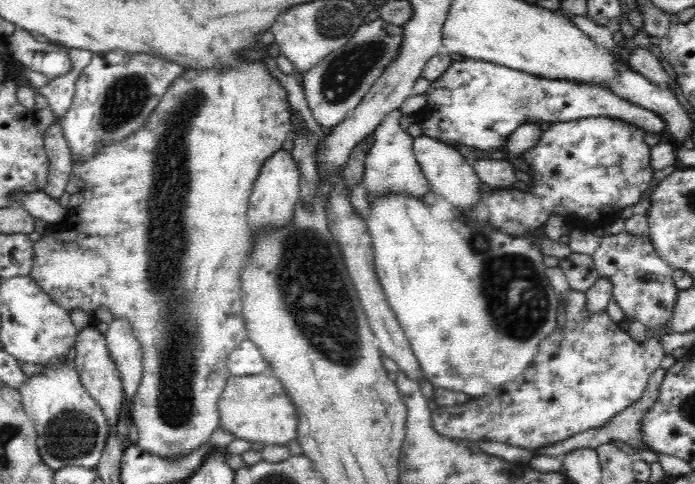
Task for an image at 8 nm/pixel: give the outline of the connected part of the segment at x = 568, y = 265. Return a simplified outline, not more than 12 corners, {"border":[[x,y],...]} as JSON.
{"border":[[570,252],[558,267],[571,290],[585,294],[599,280],[587,254]]}

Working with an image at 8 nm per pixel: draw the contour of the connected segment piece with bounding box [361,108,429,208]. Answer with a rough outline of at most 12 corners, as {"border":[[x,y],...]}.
{"border":[[400,108],[374,128],[362,186],[422,197],[428,180],[402,130]]}

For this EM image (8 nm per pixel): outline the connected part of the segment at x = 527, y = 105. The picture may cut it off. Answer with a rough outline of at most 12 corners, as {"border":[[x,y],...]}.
{"border":[[470,58],[414,114],[451,147],[504,152],[523,124],[658,114],[583,80]]}

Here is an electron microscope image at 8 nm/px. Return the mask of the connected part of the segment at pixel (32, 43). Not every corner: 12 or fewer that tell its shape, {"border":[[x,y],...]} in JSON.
{"border":[[21,28],[6,39],[32,72],[67,71],[71,48],[36,41]]}

